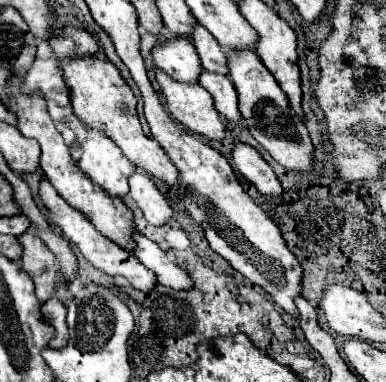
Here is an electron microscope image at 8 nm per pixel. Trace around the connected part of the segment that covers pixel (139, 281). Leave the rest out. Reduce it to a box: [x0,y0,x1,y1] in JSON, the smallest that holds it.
[40,179,156,291]

